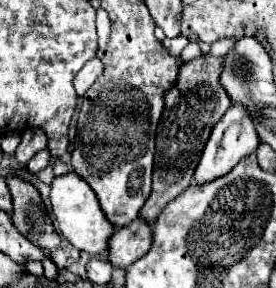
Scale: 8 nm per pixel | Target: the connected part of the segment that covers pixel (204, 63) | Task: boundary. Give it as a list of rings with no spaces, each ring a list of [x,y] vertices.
[[[195,57],[193,61],[183,65],[183,69],[179,69],[175,89],[167,93],[167,107],[157,127],[153,191],[139,213],[139,217],[147,223],[153,223],[163,207],[191,185],[197,161],[203,153],[211,129],[231,107],[231,99],[227,97],[227,93],[223,93],[223,87],[219,85],[219,69],[223,69],[223,65],[219,65],[219,57]]]

